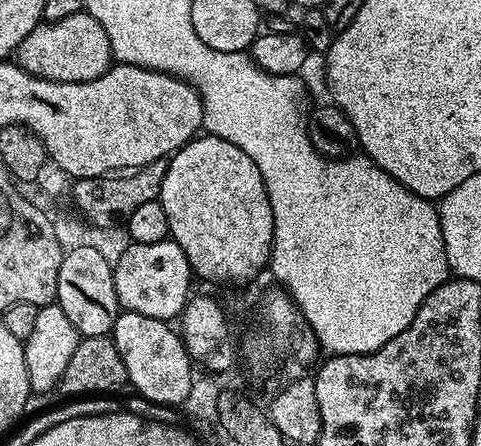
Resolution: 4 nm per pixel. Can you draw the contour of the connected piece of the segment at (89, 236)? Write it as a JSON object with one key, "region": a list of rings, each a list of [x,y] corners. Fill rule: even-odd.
{"region":[[[47,159],[42,170],[35,175],[35,179],[20,181],[16,184],[16,188],[19,194],[29,200],[37,210],[43,210],[47,214],[48,221],[54,228],[55,239],[59,240],[62,250],[69,253],[75,251],[76,248],[92,247],[95,251],[99,251],[109,264],[116,264],[123,253],[127,251],[127,247],[133,244],[128,228],[117,223],[111,226],[93,225],[78,214],[69,213],[61,201],[68,196],[70,185],[69,175],[57,163]]]}

